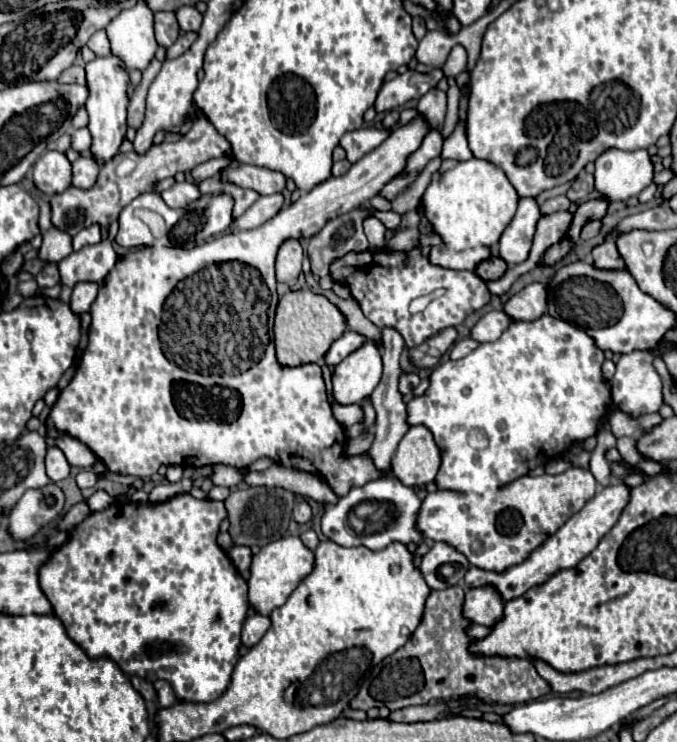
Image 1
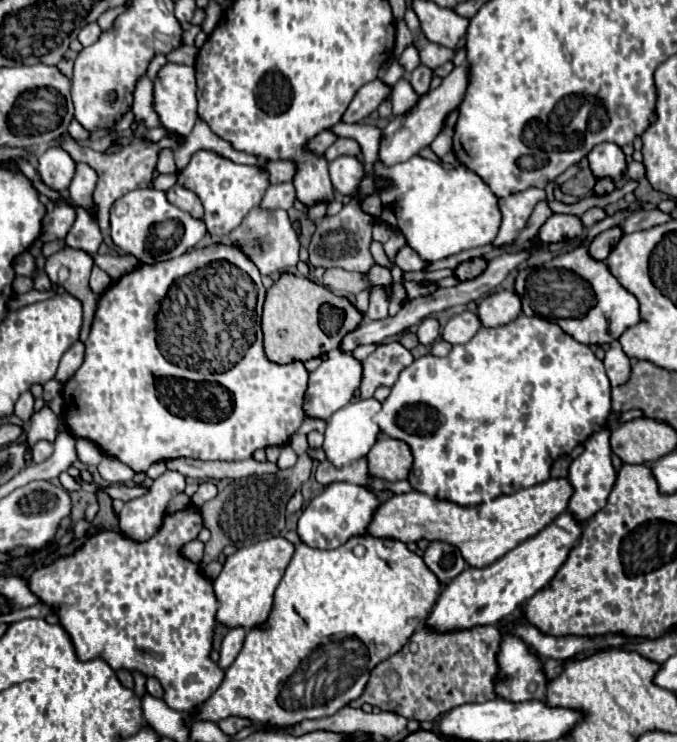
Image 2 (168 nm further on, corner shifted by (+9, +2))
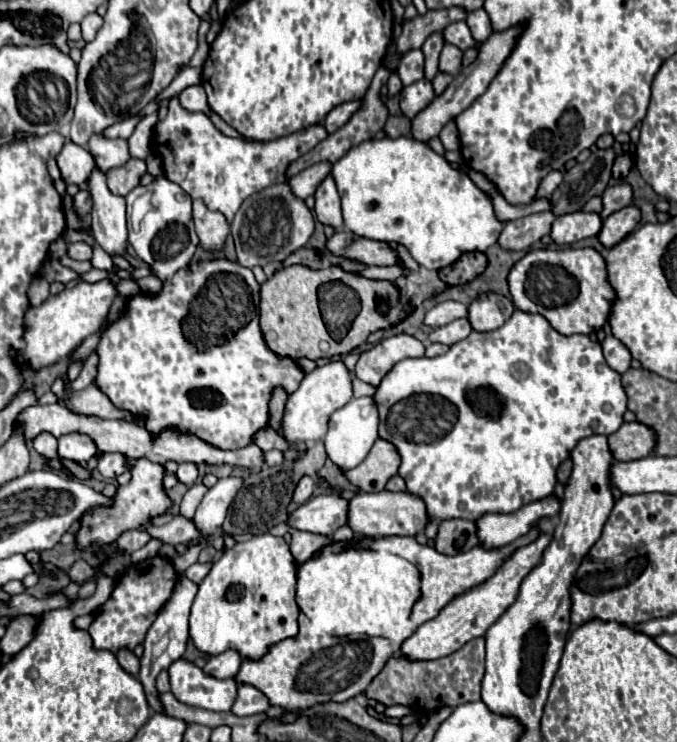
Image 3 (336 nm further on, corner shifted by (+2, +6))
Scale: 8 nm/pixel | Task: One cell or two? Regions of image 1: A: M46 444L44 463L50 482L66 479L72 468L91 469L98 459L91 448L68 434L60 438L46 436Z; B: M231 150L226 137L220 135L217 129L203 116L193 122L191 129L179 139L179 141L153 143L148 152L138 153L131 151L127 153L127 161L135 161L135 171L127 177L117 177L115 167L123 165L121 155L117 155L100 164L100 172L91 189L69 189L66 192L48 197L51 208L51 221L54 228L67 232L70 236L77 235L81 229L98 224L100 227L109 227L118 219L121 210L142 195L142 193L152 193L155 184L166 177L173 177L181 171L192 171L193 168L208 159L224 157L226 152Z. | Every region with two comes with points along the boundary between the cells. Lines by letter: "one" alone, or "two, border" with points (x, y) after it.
A: two, border (48, 446), (56, 445), (72, 467)
B: one

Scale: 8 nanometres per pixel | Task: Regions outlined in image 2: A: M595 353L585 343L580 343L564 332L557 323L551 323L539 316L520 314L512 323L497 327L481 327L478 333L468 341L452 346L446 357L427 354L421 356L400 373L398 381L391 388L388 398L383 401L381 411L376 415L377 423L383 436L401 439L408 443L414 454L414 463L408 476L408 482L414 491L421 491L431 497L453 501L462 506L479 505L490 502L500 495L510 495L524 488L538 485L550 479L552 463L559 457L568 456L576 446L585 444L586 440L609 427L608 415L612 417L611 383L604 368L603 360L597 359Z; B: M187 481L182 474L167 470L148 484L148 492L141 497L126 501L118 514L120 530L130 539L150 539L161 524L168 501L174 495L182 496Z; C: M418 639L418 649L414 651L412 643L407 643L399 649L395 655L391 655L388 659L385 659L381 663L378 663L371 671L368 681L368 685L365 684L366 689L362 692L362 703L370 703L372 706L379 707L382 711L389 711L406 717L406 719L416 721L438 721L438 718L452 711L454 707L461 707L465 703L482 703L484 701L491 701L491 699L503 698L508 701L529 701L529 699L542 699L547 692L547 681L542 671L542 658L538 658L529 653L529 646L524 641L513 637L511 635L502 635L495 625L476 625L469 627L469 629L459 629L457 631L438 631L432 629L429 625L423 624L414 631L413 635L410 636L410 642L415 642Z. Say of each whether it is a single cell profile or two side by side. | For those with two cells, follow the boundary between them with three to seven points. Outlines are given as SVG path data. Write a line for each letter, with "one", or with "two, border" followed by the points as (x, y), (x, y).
A: one
B: one
C: two, border (502, 635), (497, 655), (499, 671), (495, 679), (495, 692), (499, 697)

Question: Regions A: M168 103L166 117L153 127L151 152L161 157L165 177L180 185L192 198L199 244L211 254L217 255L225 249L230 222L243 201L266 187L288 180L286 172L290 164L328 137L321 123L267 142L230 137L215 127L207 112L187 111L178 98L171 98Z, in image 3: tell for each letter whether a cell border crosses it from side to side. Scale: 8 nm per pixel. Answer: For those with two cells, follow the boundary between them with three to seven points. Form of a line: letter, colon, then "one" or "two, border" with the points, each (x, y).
A: two, border (192, 200), (199, 199), (211, 210), (220, 212), (229, 222)

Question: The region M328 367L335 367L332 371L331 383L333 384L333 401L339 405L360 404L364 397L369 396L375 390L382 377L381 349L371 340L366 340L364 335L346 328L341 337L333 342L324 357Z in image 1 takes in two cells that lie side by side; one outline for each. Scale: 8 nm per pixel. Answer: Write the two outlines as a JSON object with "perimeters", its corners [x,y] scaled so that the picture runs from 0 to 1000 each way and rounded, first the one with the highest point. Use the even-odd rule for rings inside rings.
{"perimeters":[[[[511,442],[504,454],[498,460],[492,461],[483,477],[480,477],[479,485],[484,495],[495,495],[504,489],[510,481],[516,480],[521,473],[527,473],[536,462],[541,462],[538,451],[532,451],[526,446]]],[[[541,458],[490,500],[492,540],[501,546],[532,544],[554,526],[564,508],[563,470]]]]}

